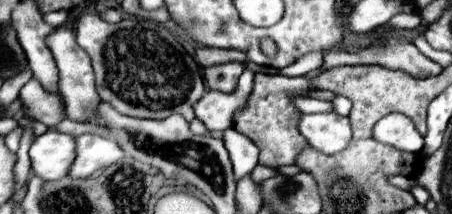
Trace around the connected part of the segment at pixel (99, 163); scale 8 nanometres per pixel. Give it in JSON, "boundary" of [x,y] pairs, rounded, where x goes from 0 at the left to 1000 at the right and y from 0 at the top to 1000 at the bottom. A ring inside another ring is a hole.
{"boundary":[[[208,621],[168,640],[168,706],[173,734],[155,790],[155,827],[168,836],[190,836],[274,734],[274,706],[248,650]]]}

